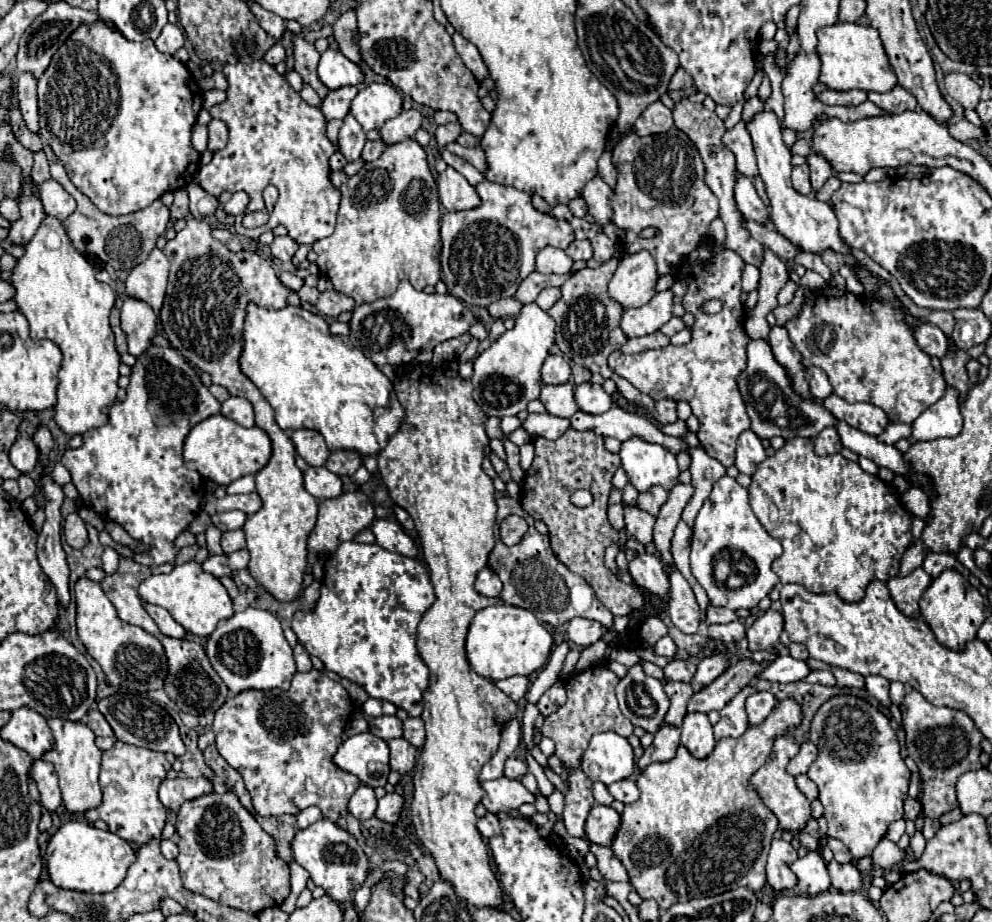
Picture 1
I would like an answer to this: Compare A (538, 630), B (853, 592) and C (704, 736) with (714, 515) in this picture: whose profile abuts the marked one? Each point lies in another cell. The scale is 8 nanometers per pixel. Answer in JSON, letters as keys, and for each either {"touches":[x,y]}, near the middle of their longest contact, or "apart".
{"A":"apart","B":{"touches":[768,533]},"C":"apart"}

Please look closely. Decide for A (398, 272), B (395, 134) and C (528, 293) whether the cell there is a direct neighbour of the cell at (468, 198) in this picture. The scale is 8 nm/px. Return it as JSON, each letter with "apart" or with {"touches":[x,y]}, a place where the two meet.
{"A":{"touches":[438,195]},"B":"apart","C":"apart"}

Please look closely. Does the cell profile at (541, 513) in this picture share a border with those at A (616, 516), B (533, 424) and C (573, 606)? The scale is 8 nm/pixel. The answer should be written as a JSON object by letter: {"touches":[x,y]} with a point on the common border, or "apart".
{"A":{"touches":[608,520]},"B":{"touches":[548,438]},"C":{"touches":[580,577]}}

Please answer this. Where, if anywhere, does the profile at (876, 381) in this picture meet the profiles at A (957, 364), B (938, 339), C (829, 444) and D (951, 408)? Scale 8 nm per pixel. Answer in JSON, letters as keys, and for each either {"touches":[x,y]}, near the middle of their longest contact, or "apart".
{"A":{"touches":[944,379]},"B":{"touches":[917,343]},"C":"apart","D":{"touches":[930,406]}}

